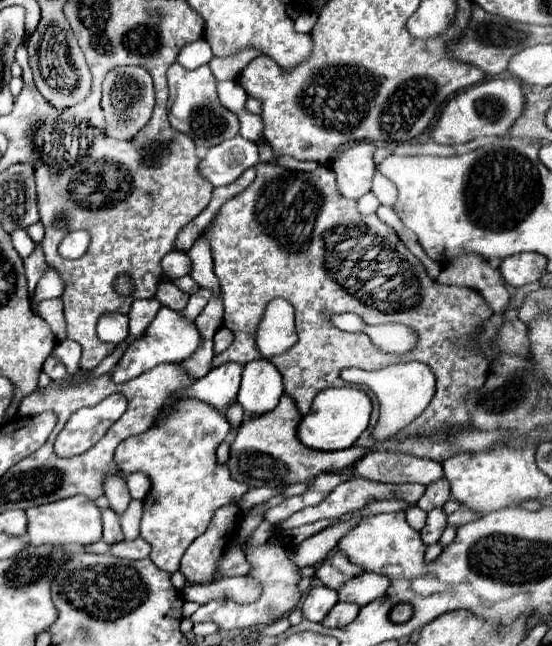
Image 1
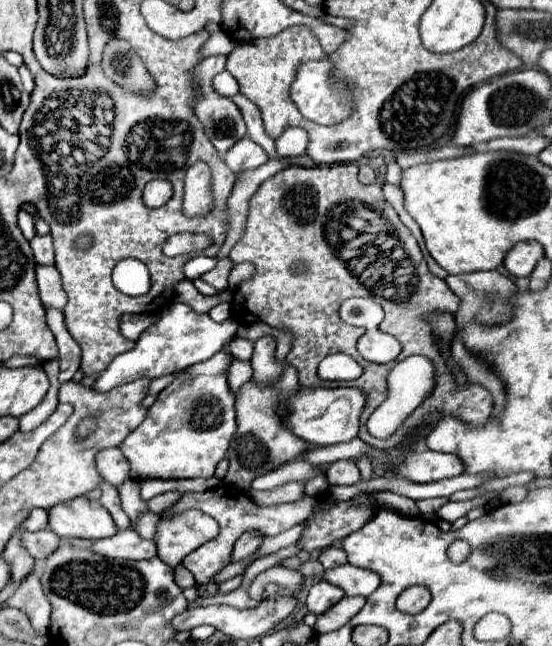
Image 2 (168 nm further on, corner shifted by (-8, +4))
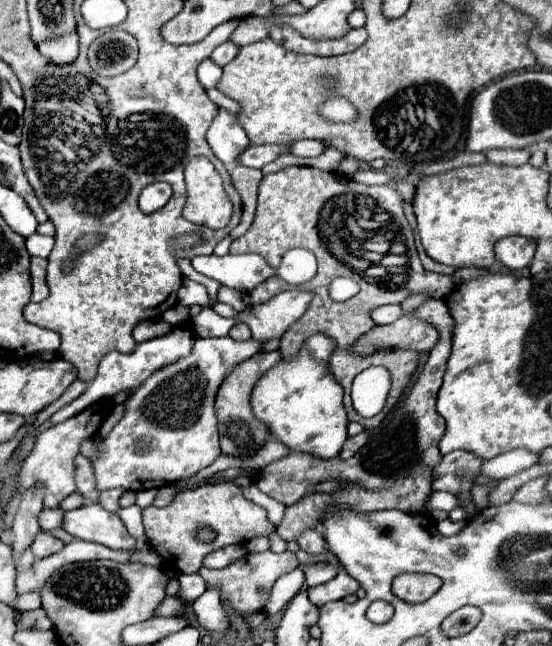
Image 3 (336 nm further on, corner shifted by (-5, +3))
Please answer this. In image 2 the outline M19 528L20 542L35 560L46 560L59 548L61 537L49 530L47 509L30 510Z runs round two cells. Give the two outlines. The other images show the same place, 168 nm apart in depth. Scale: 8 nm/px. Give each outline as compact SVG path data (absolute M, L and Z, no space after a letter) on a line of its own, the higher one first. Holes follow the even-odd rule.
M34 508L28 512L26 519L19 526L20 531L41 531L49 529L47 509Z
M49 529L41 531L18 531L19 539L26 552L35 560L47 559L54 553L61 543L58 537Z

